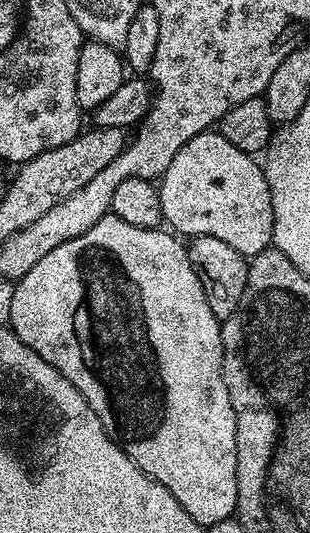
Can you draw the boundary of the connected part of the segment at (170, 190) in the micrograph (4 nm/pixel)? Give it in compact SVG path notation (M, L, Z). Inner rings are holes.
M218 132L199 134L186 143L178 156L170 160L170 168L166 168L164 177L159 179L158 189L164 222L177 235L214 236L245 256L260 254L272 246L274 208L270 204L270 188L263 165L253 155L242 152L242 148L234 148L234 144L230 144L230 140L226 140Z

